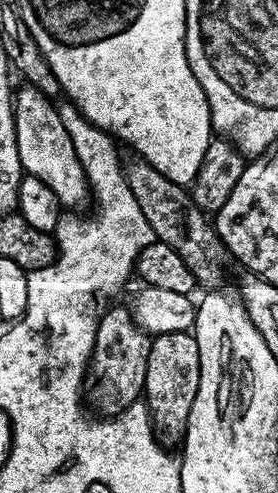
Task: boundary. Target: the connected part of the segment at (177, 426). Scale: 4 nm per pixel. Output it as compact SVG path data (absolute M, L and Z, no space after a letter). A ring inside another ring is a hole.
M181 331L153 336L148 353L144 402L150 410L150 423L161 446L174 449L185 440L188 413L192 413L196 389L200 389L200 345L196 345L194 334Z

